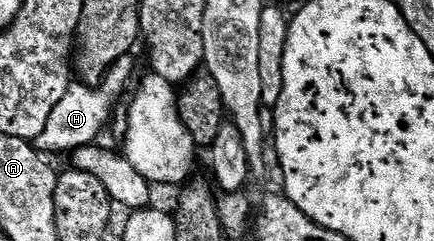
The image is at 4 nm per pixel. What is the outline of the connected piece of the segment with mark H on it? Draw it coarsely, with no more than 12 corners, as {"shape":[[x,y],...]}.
{"shape":[[134,52],[105,82],[70,82],[33,141],[42,154],[94,144],[135,73]]}

